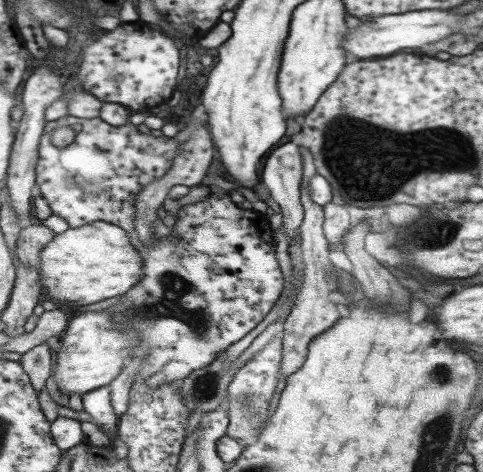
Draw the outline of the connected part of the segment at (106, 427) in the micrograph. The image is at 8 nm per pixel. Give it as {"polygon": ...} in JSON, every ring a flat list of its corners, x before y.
{"polygon":[[109,385,85,392,82,395,82,404,83,411,90,414,92,418,92,424,97,424,98,428,111,440,118,438,116,425,118,417,114,414,114,408,110,402]]}

